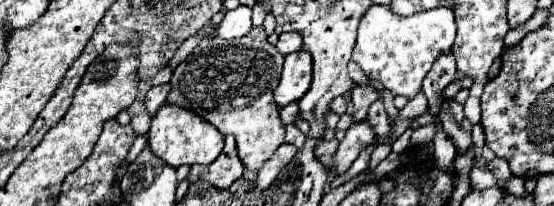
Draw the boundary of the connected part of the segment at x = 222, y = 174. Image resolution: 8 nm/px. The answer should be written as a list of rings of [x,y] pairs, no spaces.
[[[227,136],[225,138],[225,148],[223,152],[219,154],[219,158],[207,166],[193,166],[191,168],[191,174],[189,174],[189,180],[191,184],[197,182],[197,180],[207,180],[211,182],[215,188],[229,188],[235,180],[239,180],[245,172],[245,166],[243,162],[239,160],[237,156],[237,146],[235,146],[235,138],[233,136]]]

